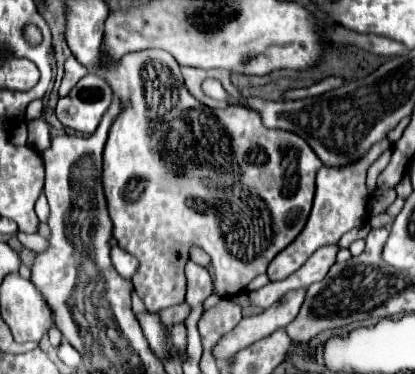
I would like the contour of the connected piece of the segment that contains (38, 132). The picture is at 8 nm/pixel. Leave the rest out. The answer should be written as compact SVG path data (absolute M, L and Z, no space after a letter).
M42 117L28 123L27 145L36 147L36 151L44 151L44 147L50 146L51 136L49 126Z

